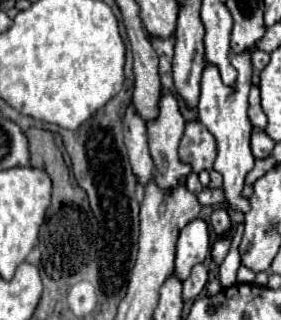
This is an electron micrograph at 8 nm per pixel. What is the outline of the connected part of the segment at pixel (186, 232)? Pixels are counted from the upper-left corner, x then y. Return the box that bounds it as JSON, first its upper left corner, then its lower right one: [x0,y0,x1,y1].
[175,219,211,281]

